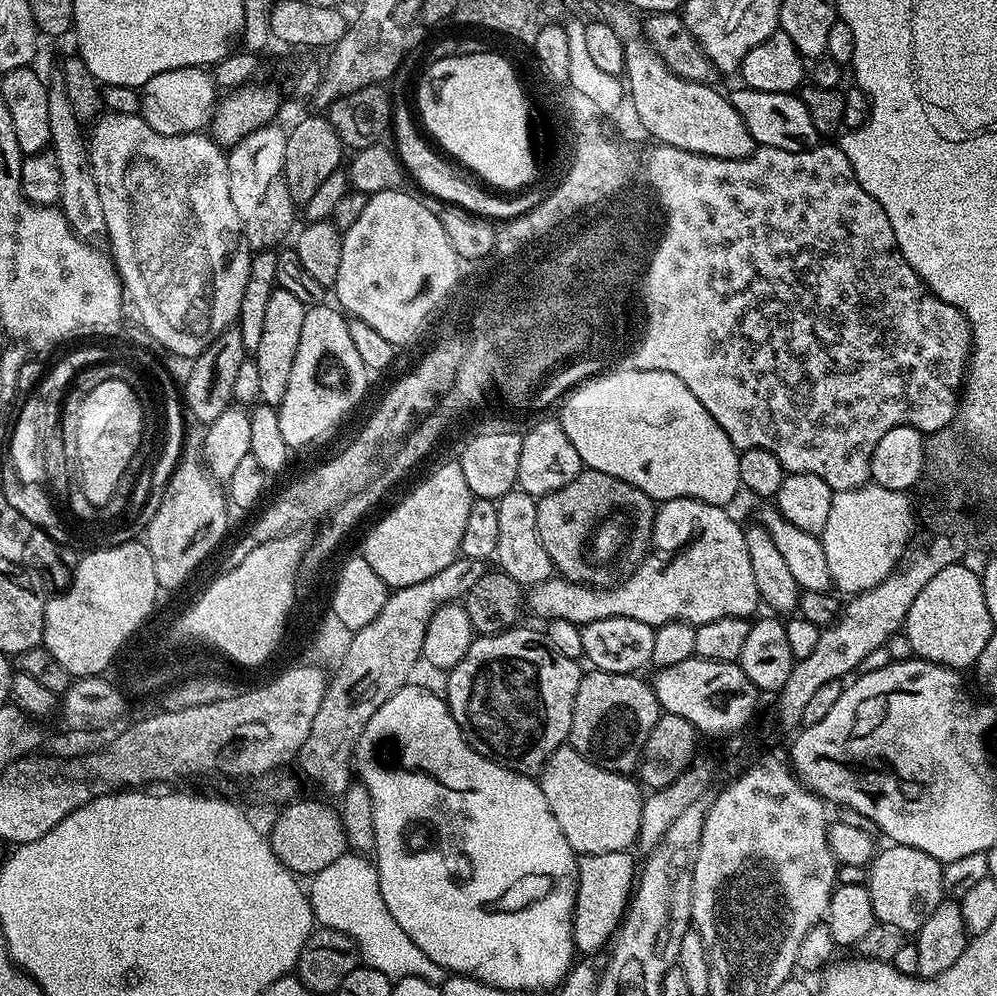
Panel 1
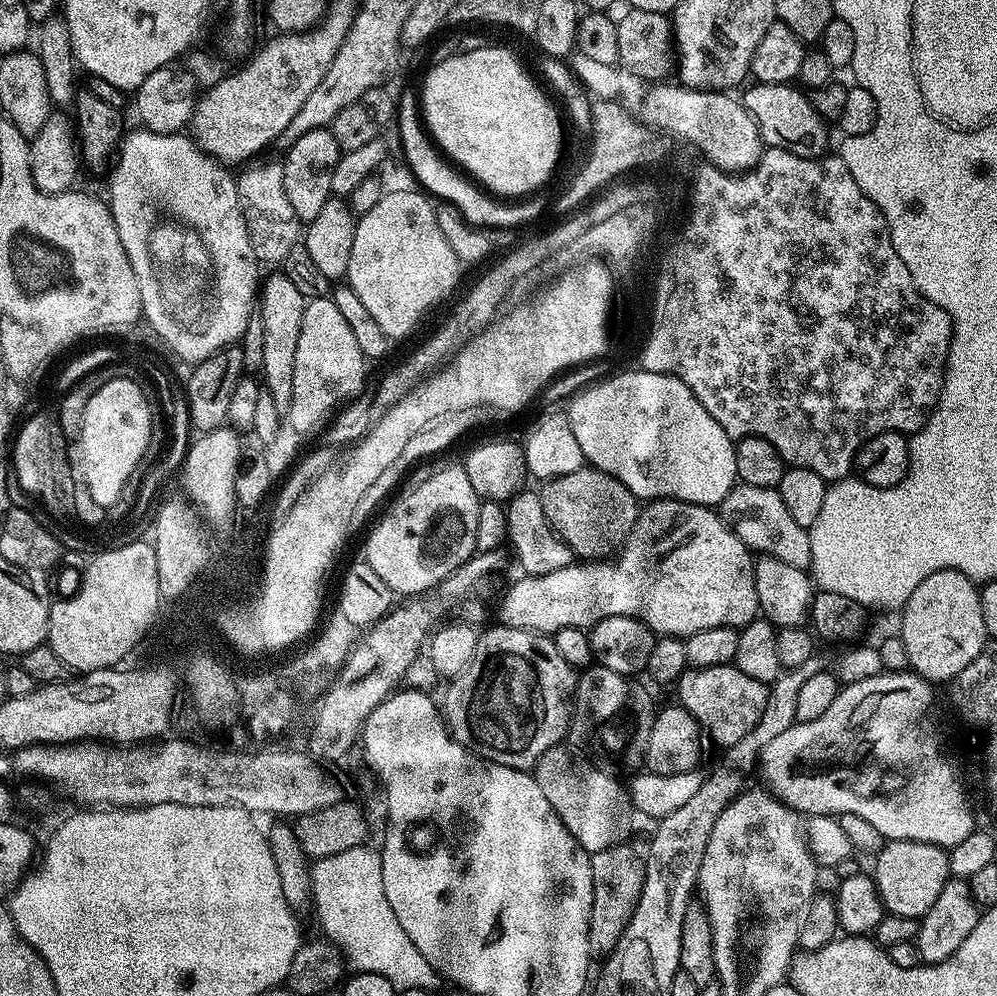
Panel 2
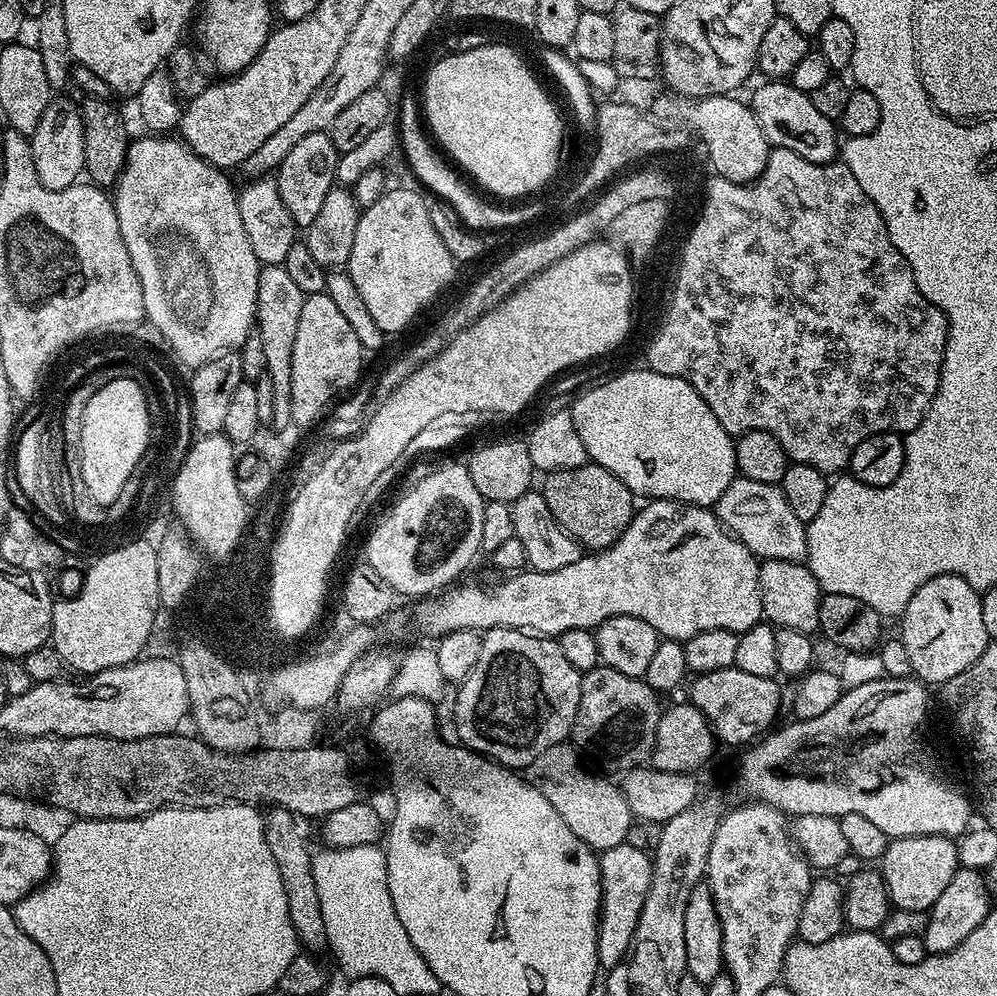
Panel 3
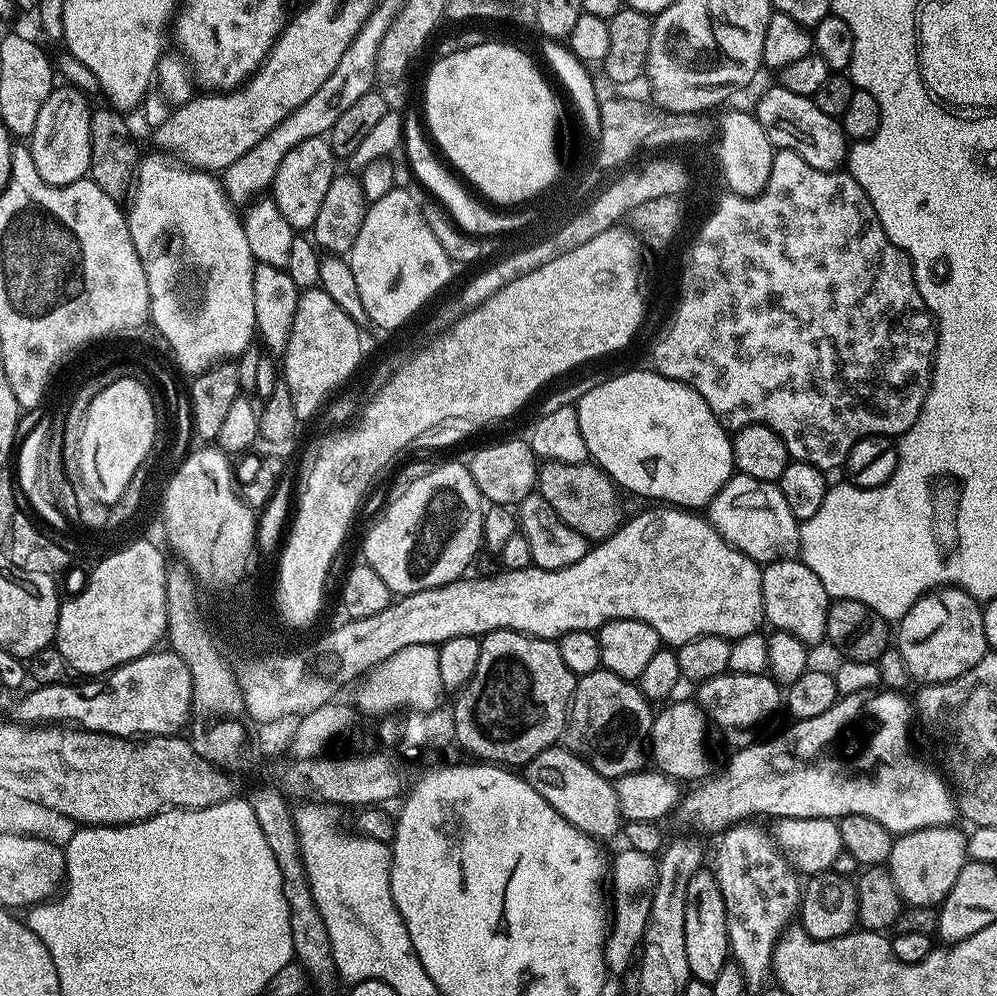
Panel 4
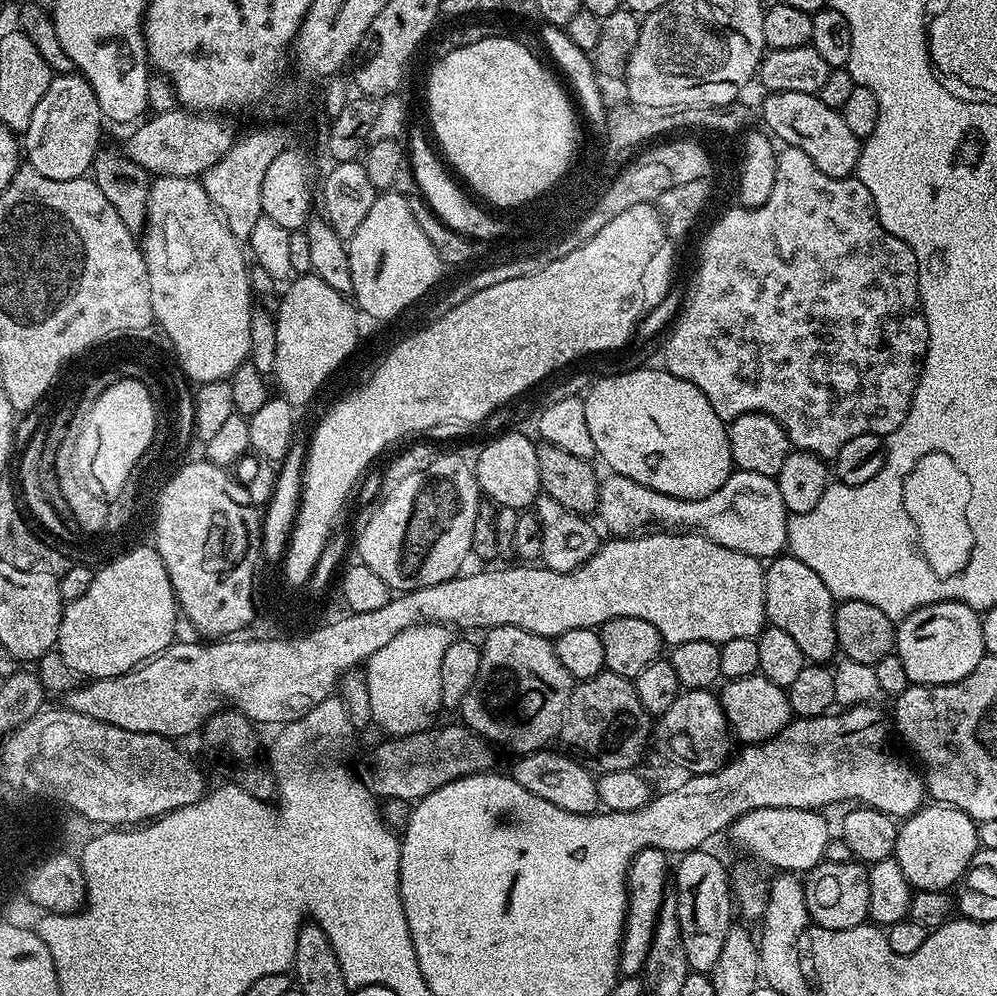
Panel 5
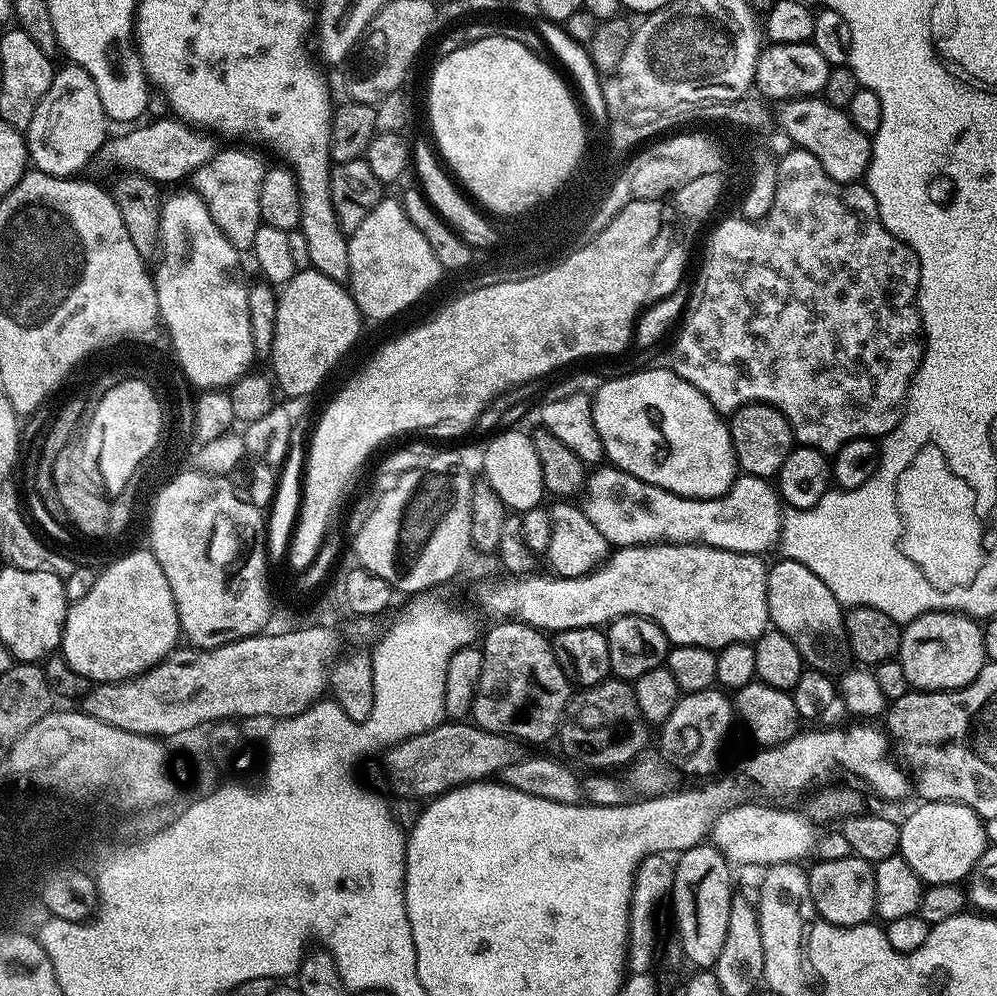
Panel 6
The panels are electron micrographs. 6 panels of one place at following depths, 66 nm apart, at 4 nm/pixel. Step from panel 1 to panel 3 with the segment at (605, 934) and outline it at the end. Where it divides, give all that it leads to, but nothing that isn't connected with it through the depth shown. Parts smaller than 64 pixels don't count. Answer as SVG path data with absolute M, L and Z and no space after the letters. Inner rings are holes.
M625 842L599 853L600 861L600 919L596 926L598 958L605 969L611 970L627 957L646 902L652 881L652 856L633 842Z

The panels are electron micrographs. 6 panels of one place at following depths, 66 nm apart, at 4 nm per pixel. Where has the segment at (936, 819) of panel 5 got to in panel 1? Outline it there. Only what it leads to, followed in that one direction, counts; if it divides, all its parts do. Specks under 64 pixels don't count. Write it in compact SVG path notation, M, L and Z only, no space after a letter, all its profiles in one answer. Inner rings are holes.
M905 844L887 847L881 847L873 855L868 868L866 887L870 902L879 923L894 926L905 934L915 934L945 899L944 870L941 861L922 850L914 850Z

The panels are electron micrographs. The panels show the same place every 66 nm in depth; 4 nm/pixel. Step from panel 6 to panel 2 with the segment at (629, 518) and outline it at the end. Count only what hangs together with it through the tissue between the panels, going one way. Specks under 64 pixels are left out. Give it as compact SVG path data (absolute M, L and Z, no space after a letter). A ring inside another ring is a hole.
M737 483L723 502L722 515L728 527L748 549L763 550L767 555L778 558L790 566L811 569L809 529L794 522L794 517L791 516L790 510L786 510L786 502L782 502L777 489Z

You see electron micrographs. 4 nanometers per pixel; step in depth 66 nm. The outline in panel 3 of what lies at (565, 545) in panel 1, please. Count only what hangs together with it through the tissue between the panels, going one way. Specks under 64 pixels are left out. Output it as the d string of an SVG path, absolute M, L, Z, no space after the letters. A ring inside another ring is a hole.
M601 464L549 472L543 479L540 491L556 521L579 541L581 547L589 551L604 551L609 548L635 516L634 494Z

